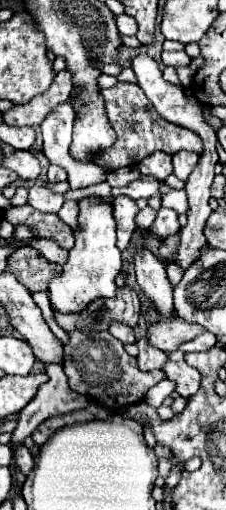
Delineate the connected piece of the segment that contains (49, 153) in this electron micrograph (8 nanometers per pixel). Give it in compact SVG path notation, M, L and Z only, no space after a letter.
M71 99L57 105L55 111L51 111L49 119L41 123L43 129L43 153L51 163L59 163L61 159L73 159L69 155L71 145L71 129L75 121L75 111Z

